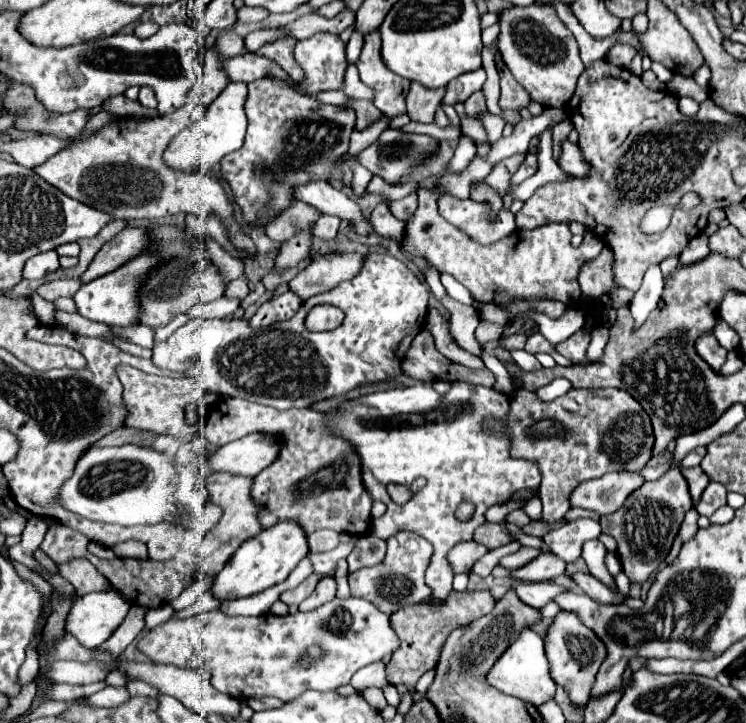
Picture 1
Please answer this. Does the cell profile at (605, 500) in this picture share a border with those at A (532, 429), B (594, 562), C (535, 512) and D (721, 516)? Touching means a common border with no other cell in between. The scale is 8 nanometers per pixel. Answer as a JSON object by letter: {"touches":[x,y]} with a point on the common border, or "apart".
{"A":{"touches":[595,478]},"B":"apart","C":"apart","D":"apart"}

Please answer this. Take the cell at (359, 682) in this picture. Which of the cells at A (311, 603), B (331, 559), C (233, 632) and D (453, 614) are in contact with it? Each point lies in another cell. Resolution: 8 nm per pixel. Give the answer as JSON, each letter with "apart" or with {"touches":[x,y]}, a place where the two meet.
{"A":"apart","B":"apart","C":{"touches":[362,668]},"D":{"touches":[386,675]}}

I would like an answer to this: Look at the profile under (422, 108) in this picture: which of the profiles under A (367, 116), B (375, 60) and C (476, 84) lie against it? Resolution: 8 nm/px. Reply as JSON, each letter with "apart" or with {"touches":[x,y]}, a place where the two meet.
{"A":"apart","B":{"touches":[405,97]},"C":{"touches":[442,96]}}

